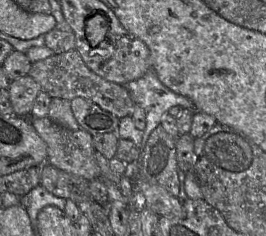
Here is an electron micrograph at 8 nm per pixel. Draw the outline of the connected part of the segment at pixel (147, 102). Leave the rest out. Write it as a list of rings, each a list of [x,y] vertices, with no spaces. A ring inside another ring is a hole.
[[[152,69],[143,77],[124,86],[126,86],[134,104],[143,108],[146,114],[146,127],[143,132],[140,153],[152,131],[160,124],[162,117],[171,107],[179,106],[194,110],[193,102],[190,99],[163,85]]]

